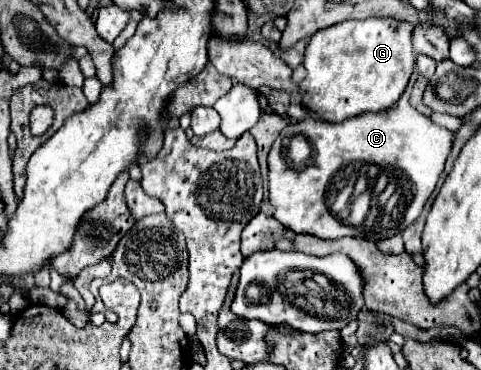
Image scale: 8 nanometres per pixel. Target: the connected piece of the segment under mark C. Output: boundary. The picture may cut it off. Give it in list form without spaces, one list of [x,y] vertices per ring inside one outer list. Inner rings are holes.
[[[415,63],[411,79],[399,103],[395,103],[385,113],[363,113],[343,123],[329,123],[323,119],[311,119],[289,125],[282,136],[305,135],[313,149],[311,163],[295,171],[287,165],[283,157],[281,139],[273,143],[268,155],[268,190],[269,201],[275,207],[273,217],[293,229],[295,233],[311,233],[321,239],[339,239],[345,235],[363,237],[363,227],[343,225],[333,213],[331,205],[337,195],[349,185],[351,179],[357,179],[361,171],[369,179],[381,179],[381,173],[395,183],[397,195],[409,197],[409,223],[421,215],[423,205],[431,197],[439,175],[443,171],[453,133],[435,125],[429,117],[417,113],[409,102],[413,85],[419,72]]]

